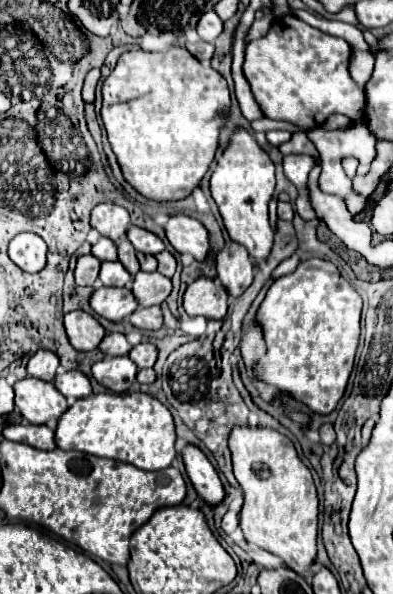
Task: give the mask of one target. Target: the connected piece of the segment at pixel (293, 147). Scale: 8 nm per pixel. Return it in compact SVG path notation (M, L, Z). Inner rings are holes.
M305 131L293 133L293 137L291 137L287 143L279 145L279 151L281 151L283 155L291 155L291 153L309 153L309 155L317 155L317 153L313 151L313 145L311 145L309 137L305 135Z

